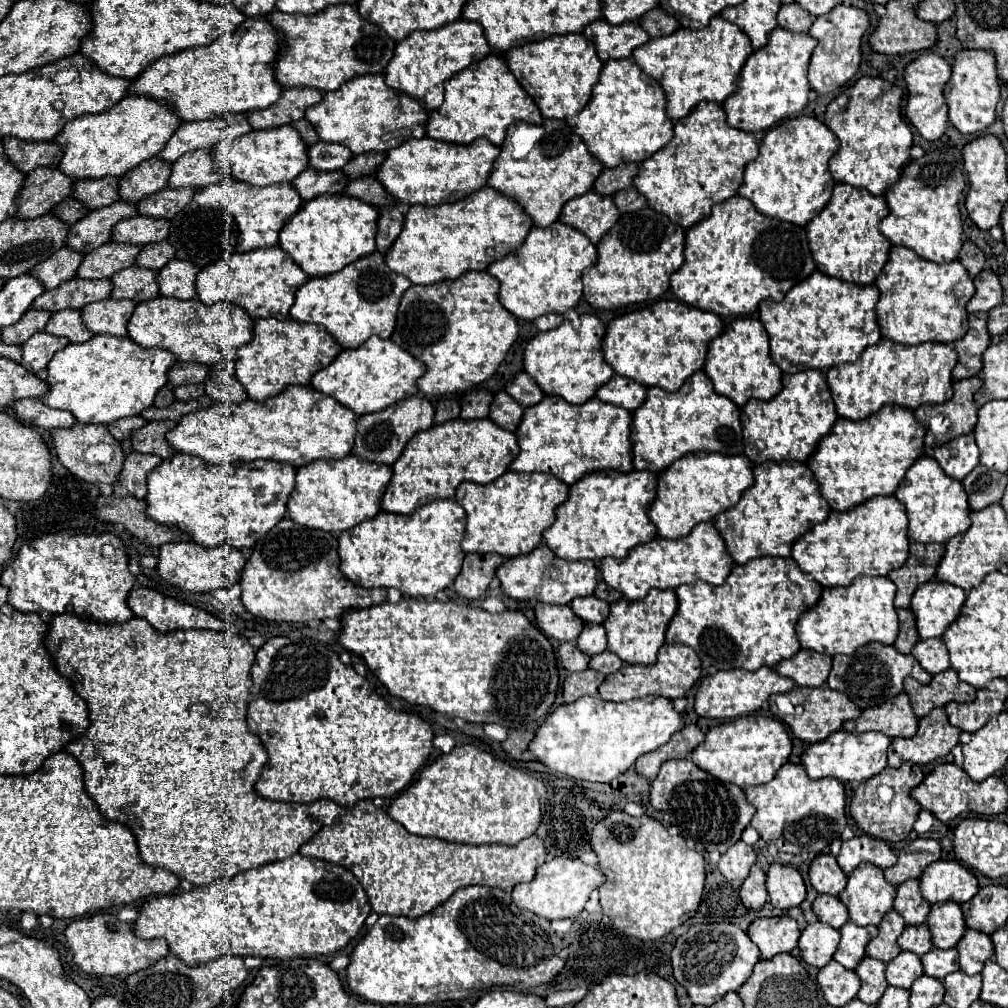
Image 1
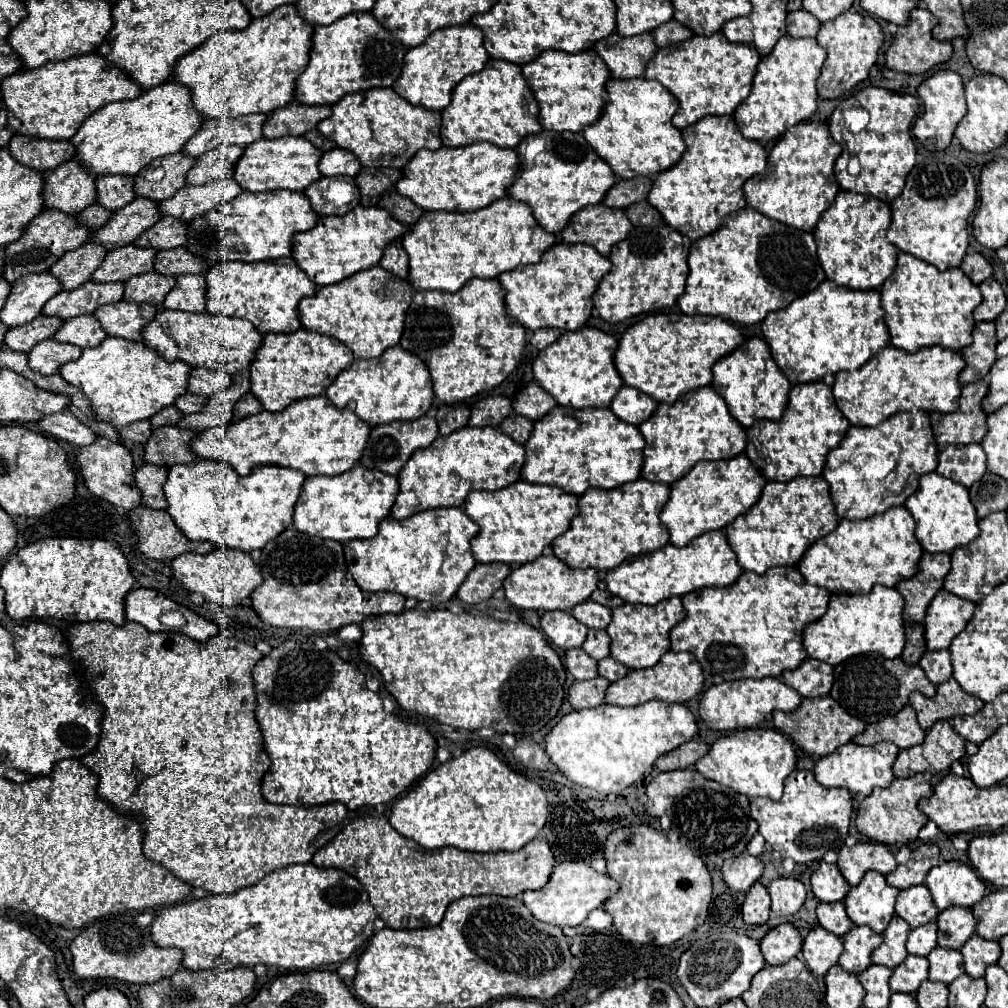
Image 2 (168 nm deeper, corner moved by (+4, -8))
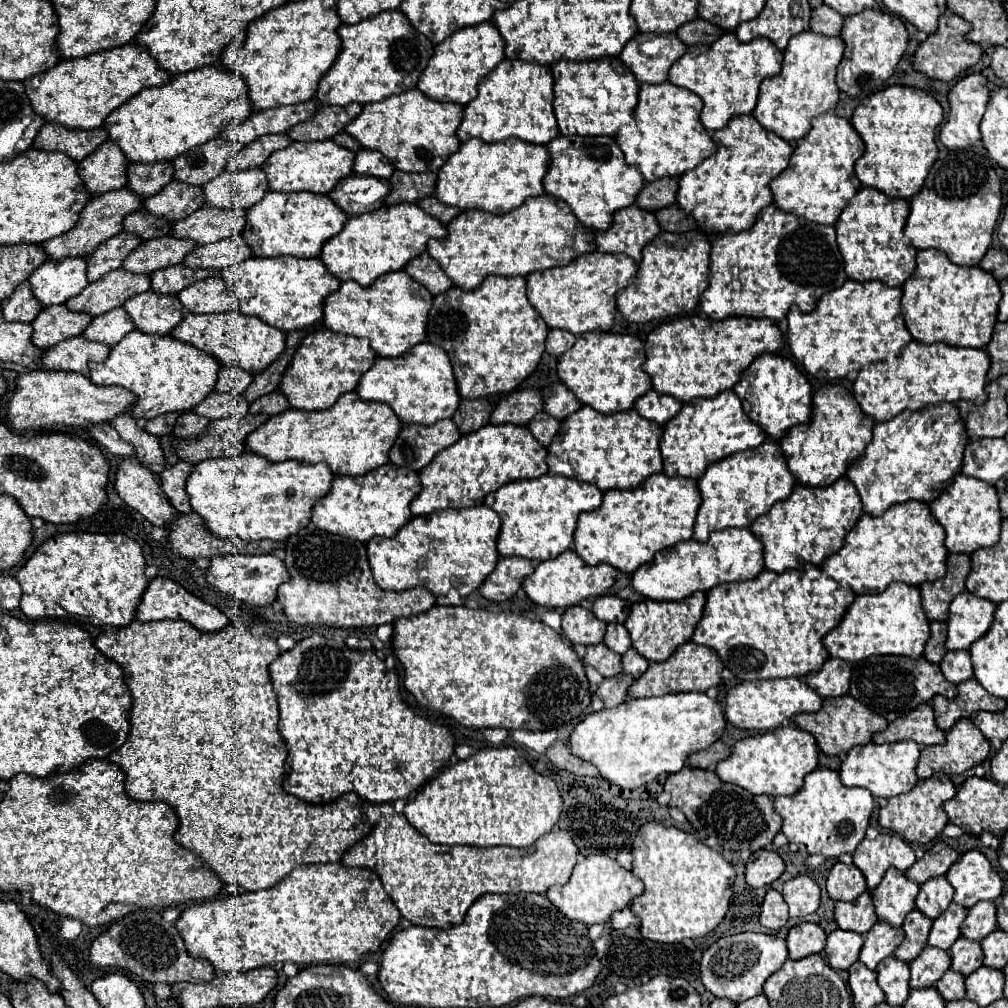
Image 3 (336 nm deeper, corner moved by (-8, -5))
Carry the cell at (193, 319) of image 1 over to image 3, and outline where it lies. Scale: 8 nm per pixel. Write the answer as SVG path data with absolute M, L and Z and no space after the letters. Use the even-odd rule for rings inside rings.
M232 310L224 314L186 314L182 324L178 324L170 336L210 354L220 364L240 366L252 374L262 372L272 360L276 360L276 356L284 350L286 340L282 330L268 326L256 316L244 316Z

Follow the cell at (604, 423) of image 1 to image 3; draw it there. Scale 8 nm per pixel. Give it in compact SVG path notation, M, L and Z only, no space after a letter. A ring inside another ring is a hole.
M582 406L578 412L574 412L562 422L560 432L554 436L552 444L548 446L548 472L562 474L566 478L574 478L580 482L596 484L602 492L610 488L634 490L648 476L662 472L662 456L658 448L660 436L662 436L662 428L642 418L636 410L618 412L618 414L600 414L590 406Z

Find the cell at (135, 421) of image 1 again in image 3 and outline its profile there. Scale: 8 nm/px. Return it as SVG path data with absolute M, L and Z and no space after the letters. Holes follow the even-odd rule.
M172 412L172 414L160 414L156 416L154 420L148 420L146 422L146 430L154 436L164 436L164 434L172 434L172 426L178 418L178 412Z

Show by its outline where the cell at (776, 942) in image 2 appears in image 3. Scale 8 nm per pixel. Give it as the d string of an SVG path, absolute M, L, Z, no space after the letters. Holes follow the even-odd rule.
M802 922L790 928L786 936L786 944L788 944L788 958L800 960L824 950L826 932L818 924Z

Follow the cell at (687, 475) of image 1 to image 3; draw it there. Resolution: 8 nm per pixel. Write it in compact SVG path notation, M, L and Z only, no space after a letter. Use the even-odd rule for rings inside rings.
M766 440L760 448L750 448L744 452L736 452L724 460L712 462L704 476L698 480L698 490L702 496L694 538L698 542L706 542L708 536L716 530L724 528L748 528L760 514L766 514L774 502L790 496L796 478L790 474L782 450L774 440Z

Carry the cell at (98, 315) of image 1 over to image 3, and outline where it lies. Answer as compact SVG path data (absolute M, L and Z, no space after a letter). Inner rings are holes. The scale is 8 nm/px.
M152 290L128 298L122 308L132 318L136 330L144 334L170 334L184 316L176 294L156 294Z

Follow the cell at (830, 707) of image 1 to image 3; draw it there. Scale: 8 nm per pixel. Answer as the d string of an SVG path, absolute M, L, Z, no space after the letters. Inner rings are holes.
M844 694L838 698L824 698L822 708L818 712L798 714L794 722L800 730L806 730L808 734L812 734L818 742L818 748L828 756L842 756L858 744L868 744L874 732L880 732L888 726L888 722L882 716L874 714L870 708L864 708L864 704L854 700L850 694Z

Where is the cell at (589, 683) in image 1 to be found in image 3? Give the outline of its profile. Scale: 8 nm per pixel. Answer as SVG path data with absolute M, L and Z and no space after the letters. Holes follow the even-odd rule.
M620 674L614 678L604 678L602 684L596 688L596 696L604 702L604 706L618 706L626 700L626 690L634 682L632 676Z

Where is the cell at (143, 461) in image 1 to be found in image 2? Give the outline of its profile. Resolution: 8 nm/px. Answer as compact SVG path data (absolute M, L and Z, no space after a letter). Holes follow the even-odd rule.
M144 465L136 469L134 473L136 485L142 491L142 503L152 507L152 509L166 509L168 501L164 499L164 483L168 477L168 467L158 467L158 465Z

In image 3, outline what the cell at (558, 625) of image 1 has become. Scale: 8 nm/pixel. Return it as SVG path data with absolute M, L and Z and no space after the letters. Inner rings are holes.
M570 606L562 614L562 632L570 642L584 646L600 644L606 632L606 622L598 620L590 610L582 606Z

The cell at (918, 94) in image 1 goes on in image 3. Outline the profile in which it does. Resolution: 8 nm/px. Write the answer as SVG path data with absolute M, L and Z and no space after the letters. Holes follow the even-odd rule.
M968 74L952 86L948 92L948 120L938 134L946 148L968 148L980 140L978 124L986 112L988 98L990 86L982 74Z

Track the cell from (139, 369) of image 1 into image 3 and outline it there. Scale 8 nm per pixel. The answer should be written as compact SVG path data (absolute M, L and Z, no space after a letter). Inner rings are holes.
M134 330L110 348L104 362L92 362L88 368L94 384L120 386L134 394L136 402L130 414L136 420L152 420L166 412L188 412L200 404L214 390L220 364L212 356L172 336L150 336Z

